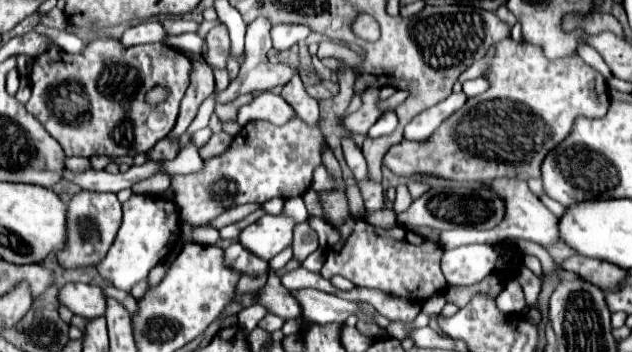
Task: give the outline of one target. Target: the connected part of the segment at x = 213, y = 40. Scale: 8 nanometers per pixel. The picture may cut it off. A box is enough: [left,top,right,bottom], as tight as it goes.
[205,25,231,69]

